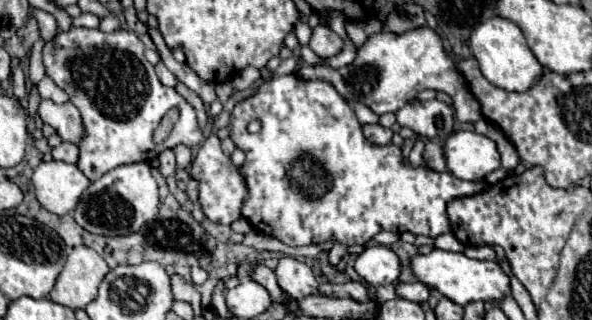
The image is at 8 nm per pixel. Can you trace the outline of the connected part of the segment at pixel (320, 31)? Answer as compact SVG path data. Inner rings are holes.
M319 24L317 28L313 28L313 34L311 34L311 40L309 40L309 48L321 58L331 58L335 56L337 52L343 50L343 40L329 28L329 26L323 26Z

